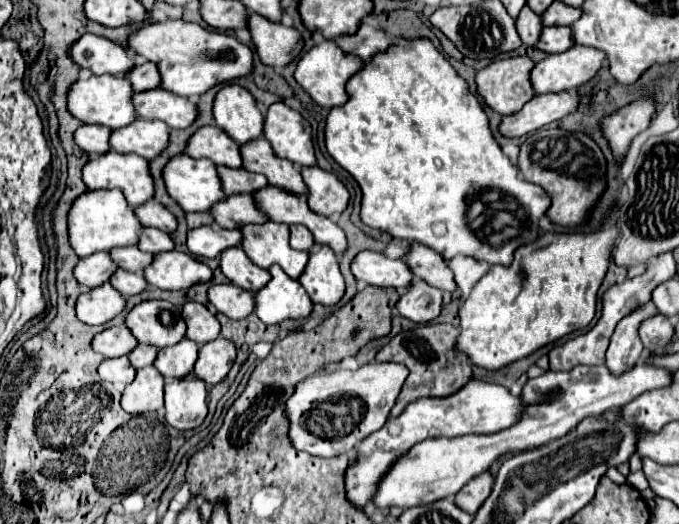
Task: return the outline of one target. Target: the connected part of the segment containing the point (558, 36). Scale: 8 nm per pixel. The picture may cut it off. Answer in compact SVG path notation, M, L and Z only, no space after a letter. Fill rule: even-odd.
M544 27L534 49L546 51L546 53L560 53L570 45L572 45L570 27Z

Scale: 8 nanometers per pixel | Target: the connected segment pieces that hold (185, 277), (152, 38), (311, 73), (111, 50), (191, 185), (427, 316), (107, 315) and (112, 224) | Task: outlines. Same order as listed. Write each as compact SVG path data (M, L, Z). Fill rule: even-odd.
M162 251L144 269L144 279L158 289L188 289L196 283L210 281L212 271L206 263L194 259L190 253Z
M182 19L146 23L128 35L128 49L152 61L160 71L160 87L182 95L200 97L216 83L244 77L252 69L252 51L228 33L204 29Z
M324 41L320 45L314 45L296 65L294 71L294 79L298 81L298 85L320 105L320 107L334 107L334 105L342 105L346 103L348 95L344 91L346 81L364 67L364 61L354 57L354 55L346 55L340 47L336 47L332 41Z
M86 33L74 41L68 55L80 69L90 69L94 75L124 75L124 71L134 67L134 61L126 55L122 45L94 33Z
M180 153L164 165L162 177L168 195L184 211L208 211L212 203L226 199L210 159L192 159Z
M416 279L410 287L400 295L396 309L402 317L414 323L428 323L440 315L442 309L442 291L430 287L426 281Z
M102 283L78 297L76 317L86 325L104 325L122 311L124 301L126 299L110 283Z
M118 189L86 191L74 199L68 211L68 239L78 257L92 255L94 251L110 251L112 247L136 245L140 229L142 225L134 215L134 209Z

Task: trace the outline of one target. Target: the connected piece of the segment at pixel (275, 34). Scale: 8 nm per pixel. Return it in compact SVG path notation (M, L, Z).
M248 15L248 31L256 53L264 65L288 65L298 49L300 33L282 23L274 23L262 15Z

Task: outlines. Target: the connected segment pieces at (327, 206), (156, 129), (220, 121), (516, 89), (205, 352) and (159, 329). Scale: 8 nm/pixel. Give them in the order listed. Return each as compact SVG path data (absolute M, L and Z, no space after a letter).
M318 165L300 167L300 173L308 187L306 197L310 209L326 217L336 217L346 209L350 193L342 185L342 181L336 179L336 175L320 169Z
M134 119L130 125L114 129L110 147L122 153L136 153L144 159L154 159L168 143L170 129L162 121Z
M230 83L216 93L212 113L214 123L240 145L262 135L264 115L258 111L254 97L236 83Z
M508 57L476 71L478 95L500 115L518 111L534 97L528 73L534 63L528 57Z
M218 337L200 347L198 361L194 365L194 375L210 385L220 383L228 375L234 359L236 359L234 343L224 337Z
M162 299L142 301L132 307L126 315L126 327L136 335L138 343L148 343L154 347L174 345L186 333L178 307Z

